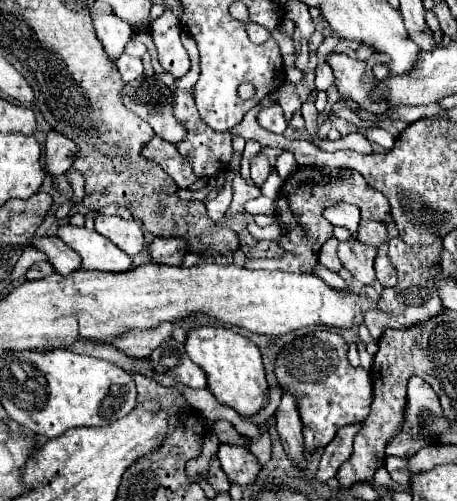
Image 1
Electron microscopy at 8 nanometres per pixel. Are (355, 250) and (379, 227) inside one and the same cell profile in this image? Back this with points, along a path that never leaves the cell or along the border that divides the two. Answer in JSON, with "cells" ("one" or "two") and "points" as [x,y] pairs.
{"cells":"two","points":[[356,234],[361,241],[364,241],[364,244],[375,246],[378,249]]}

